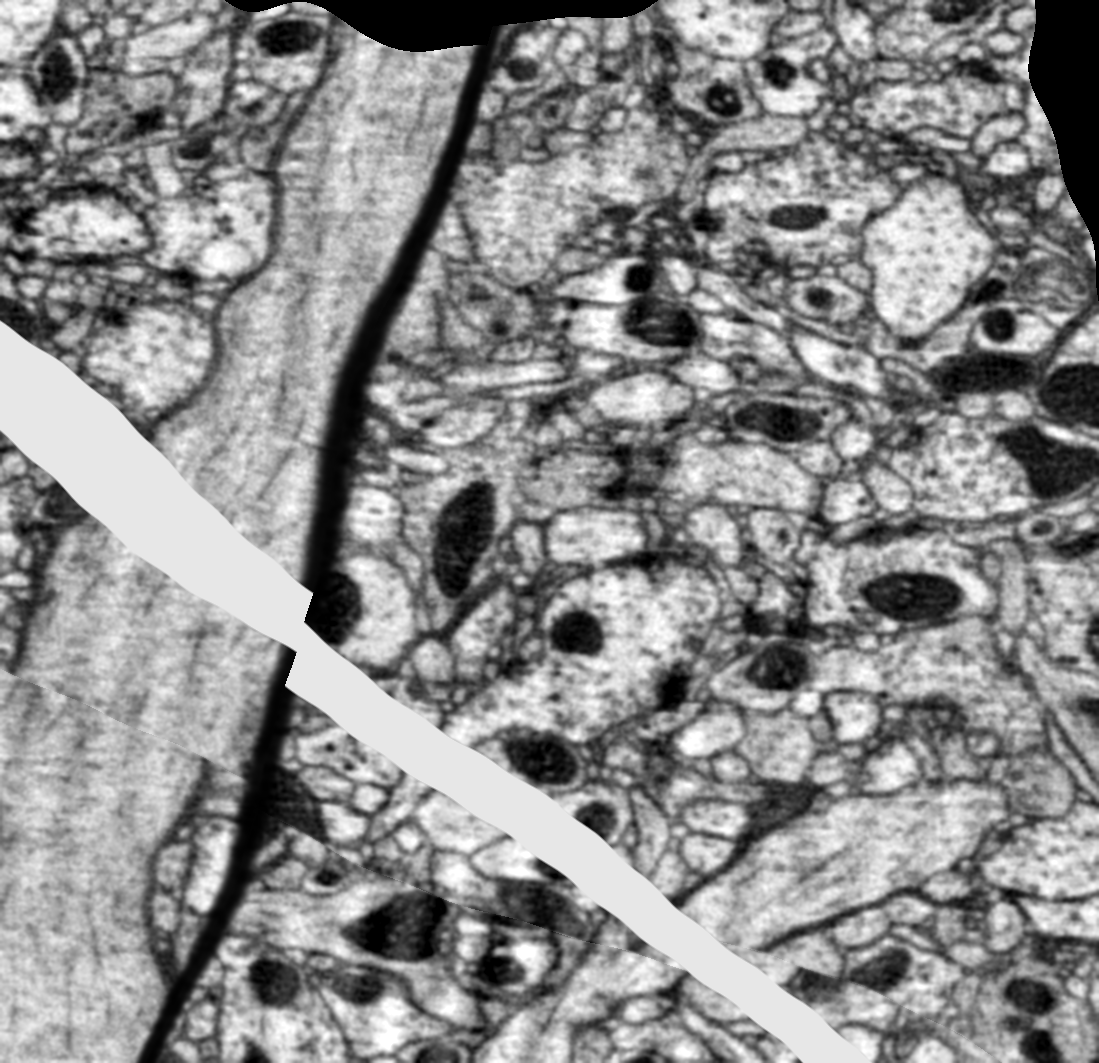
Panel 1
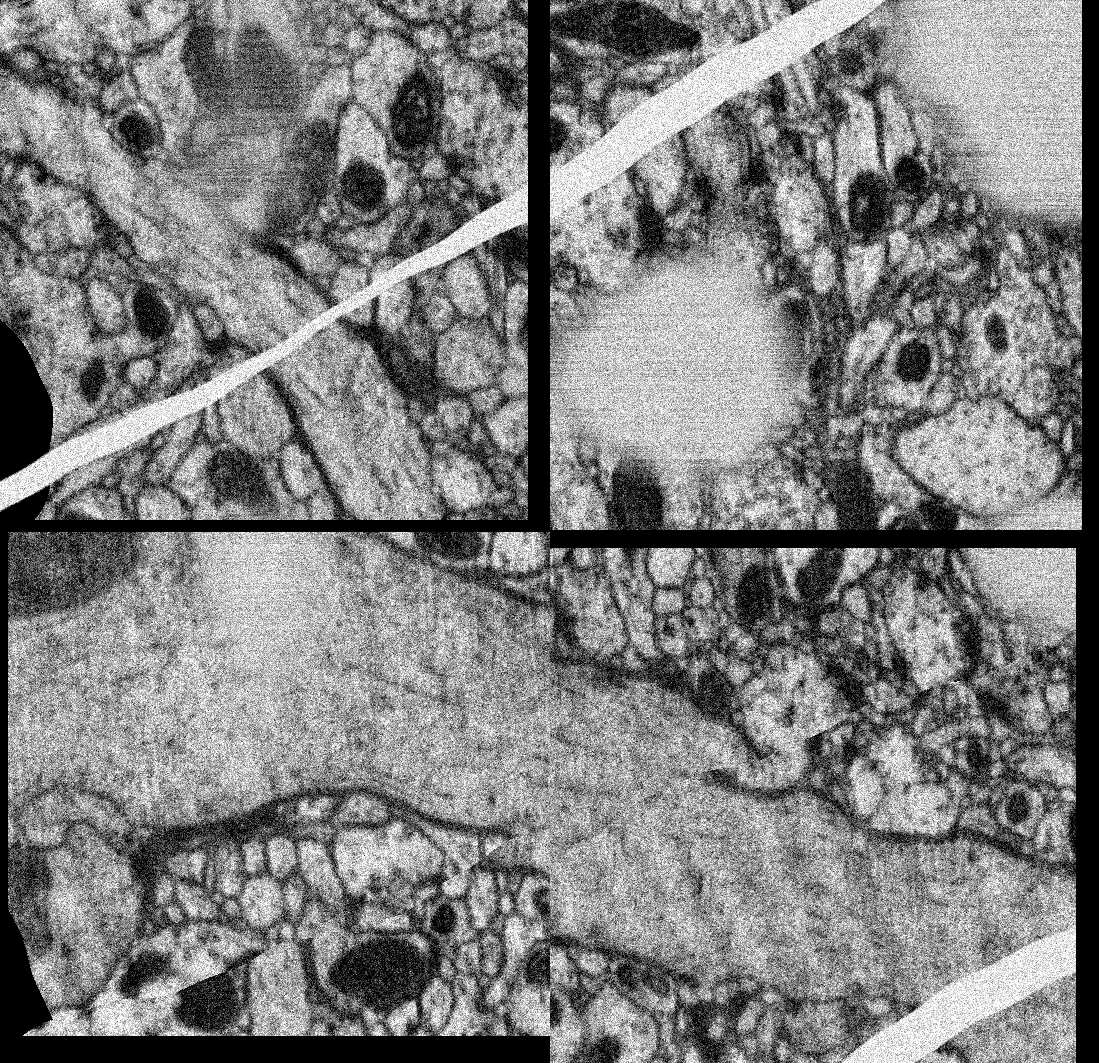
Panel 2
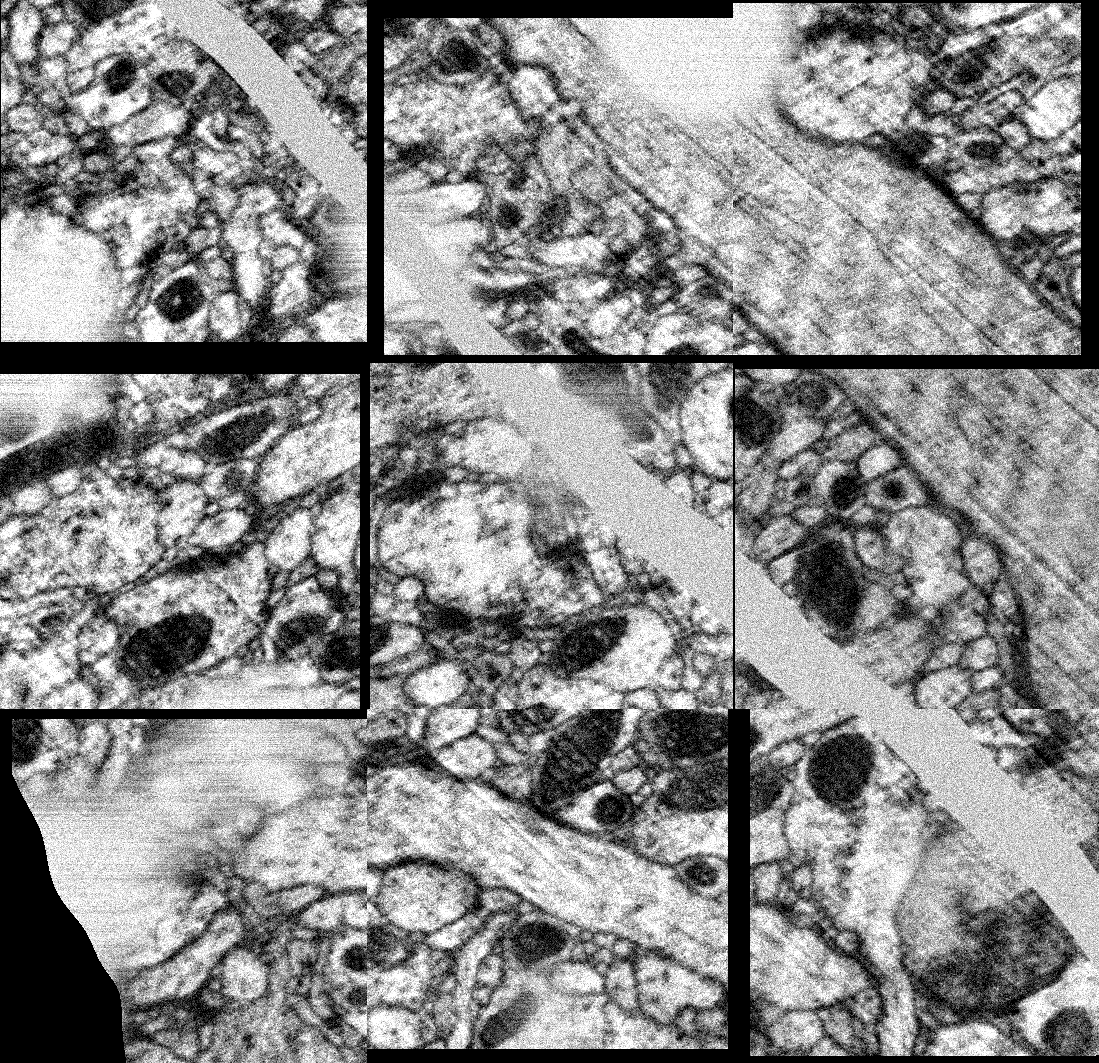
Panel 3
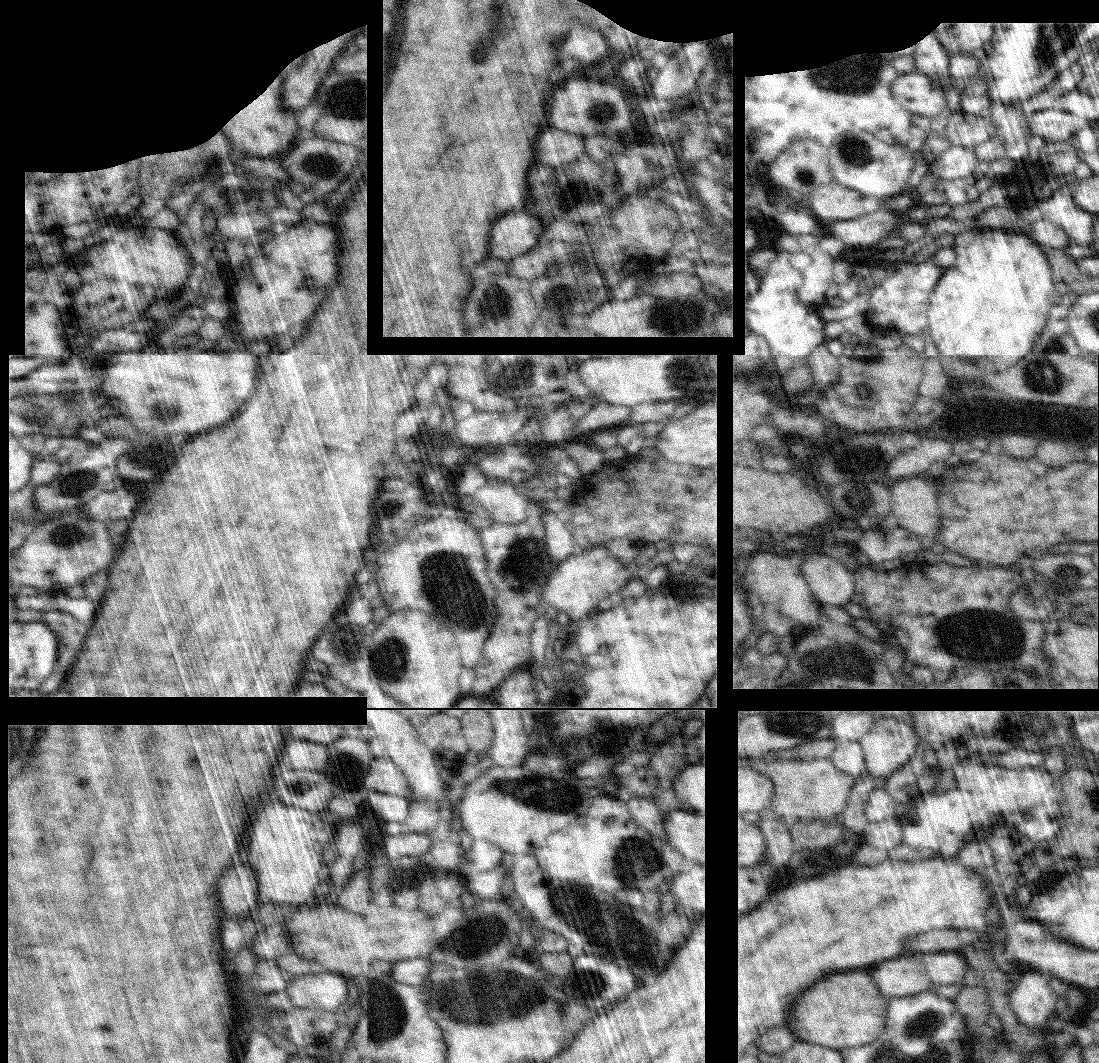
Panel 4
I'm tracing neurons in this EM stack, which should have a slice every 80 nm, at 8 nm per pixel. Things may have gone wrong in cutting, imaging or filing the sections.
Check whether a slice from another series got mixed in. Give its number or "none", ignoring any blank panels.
none

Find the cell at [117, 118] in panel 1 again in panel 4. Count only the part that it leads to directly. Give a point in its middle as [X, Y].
[172, 160]

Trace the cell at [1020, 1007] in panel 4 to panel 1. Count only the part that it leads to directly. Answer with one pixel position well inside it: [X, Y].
[1005, 920]

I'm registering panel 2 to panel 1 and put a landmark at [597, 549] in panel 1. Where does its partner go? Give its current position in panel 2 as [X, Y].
[649, 178]

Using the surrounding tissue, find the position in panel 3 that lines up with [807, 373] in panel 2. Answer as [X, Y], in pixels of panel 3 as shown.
[210, 428]

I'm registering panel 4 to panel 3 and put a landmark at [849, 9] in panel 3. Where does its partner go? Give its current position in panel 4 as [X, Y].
[172, 339]

